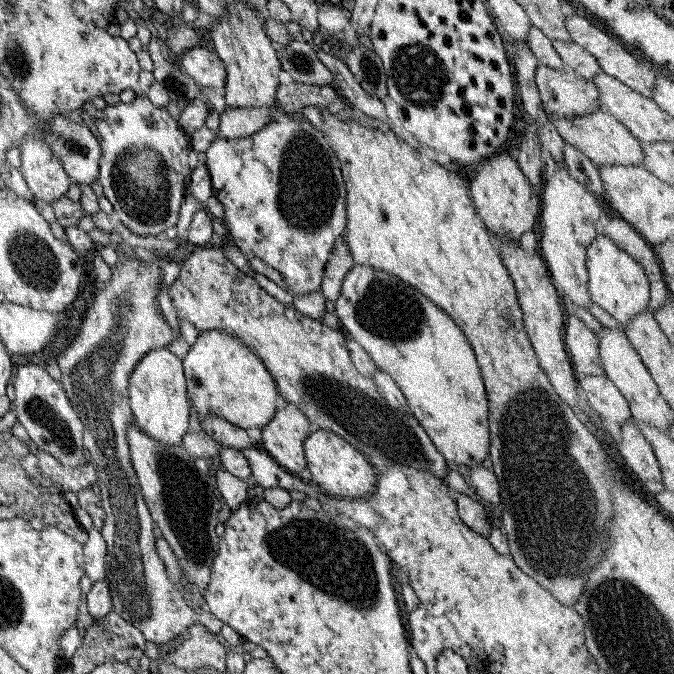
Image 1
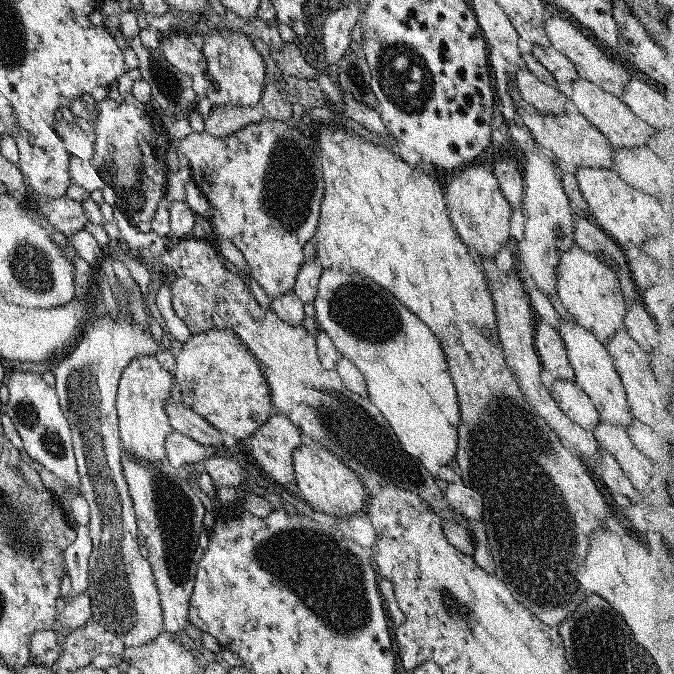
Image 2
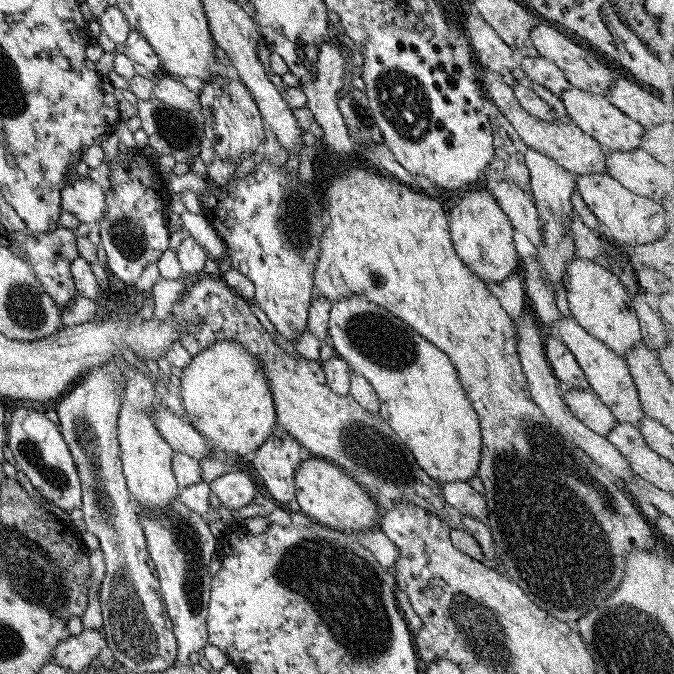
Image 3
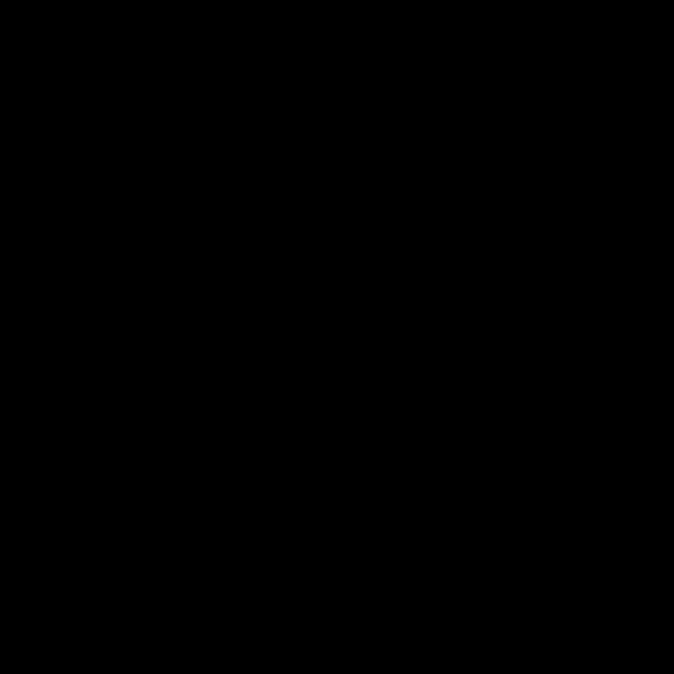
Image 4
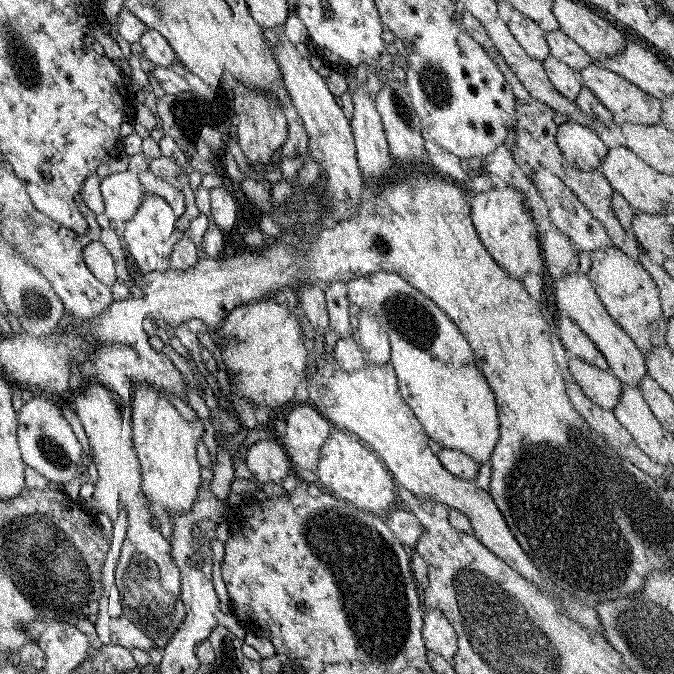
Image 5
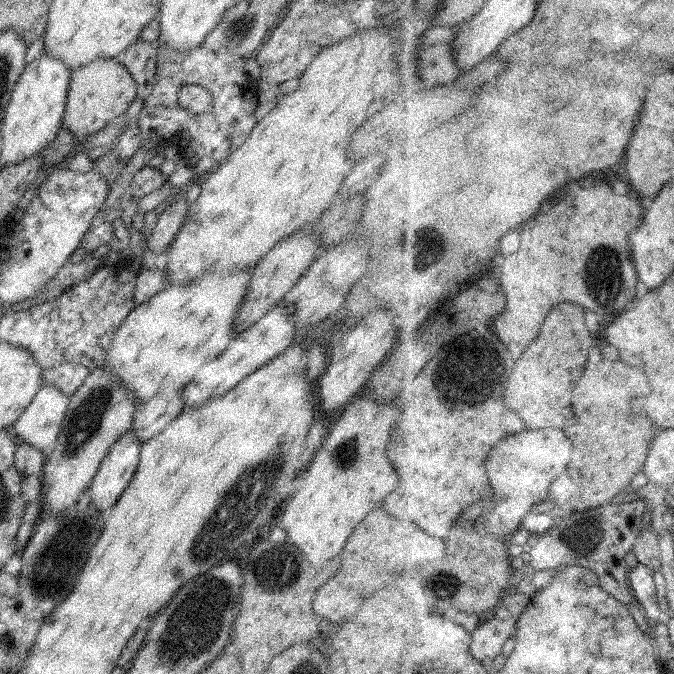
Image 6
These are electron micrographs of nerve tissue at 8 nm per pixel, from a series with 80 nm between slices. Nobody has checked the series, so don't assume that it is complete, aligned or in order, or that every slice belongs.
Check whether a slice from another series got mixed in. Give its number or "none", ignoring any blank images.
6

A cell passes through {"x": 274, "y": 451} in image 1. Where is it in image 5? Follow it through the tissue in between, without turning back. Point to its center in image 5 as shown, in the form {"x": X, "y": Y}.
{"x": 306, "y": 428}

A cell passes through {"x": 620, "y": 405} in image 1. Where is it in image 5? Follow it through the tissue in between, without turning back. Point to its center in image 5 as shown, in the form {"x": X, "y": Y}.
{"x": 601, "y": 386}

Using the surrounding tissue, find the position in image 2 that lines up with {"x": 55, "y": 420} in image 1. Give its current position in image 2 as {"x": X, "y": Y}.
{"x": 43, "y": 420}

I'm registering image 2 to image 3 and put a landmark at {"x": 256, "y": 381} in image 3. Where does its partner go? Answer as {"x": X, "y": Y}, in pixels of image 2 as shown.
{"x": 260, "y": 365}

